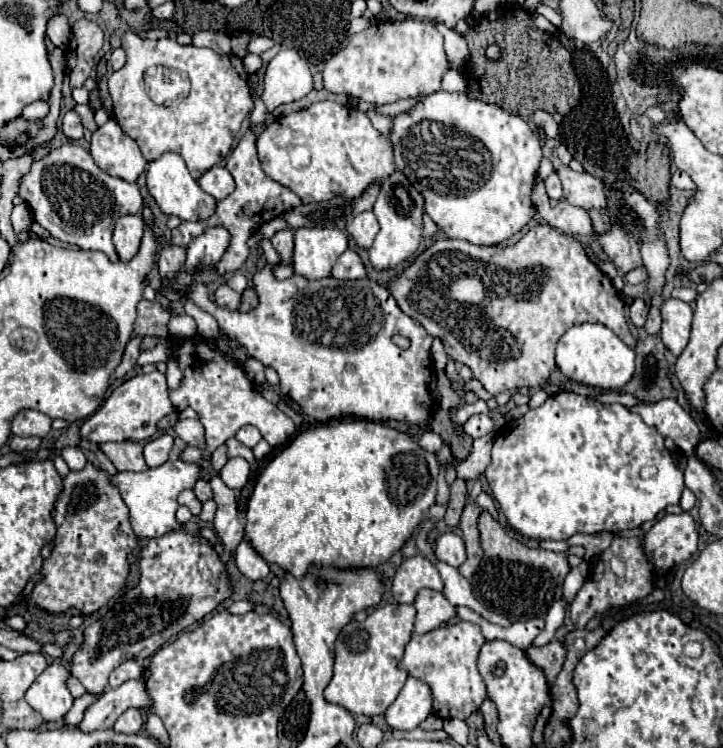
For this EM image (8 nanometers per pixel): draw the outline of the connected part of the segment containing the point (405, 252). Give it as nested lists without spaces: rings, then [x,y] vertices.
[[[400,170],[390,174],[382,182],[382,190],[374,204],[374,214],[380,222],[380,232],[374,238],[374,244],[370,248],[370,262],[374,264],[374,268],[378,268],[378,270],[394,268],[396,264],[412,258],[420,244],[420,238],[422,238],[424,196],[416,188],[410,188],[408,178]]]

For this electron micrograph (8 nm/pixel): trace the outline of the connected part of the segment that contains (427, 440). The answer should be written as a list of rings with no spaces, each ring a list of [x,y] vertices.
[[[424,432],[424,434],[420,436],[418,444],[420,444],[422,448],[426,448],[428,452],[434,452],[434,454],[442,448],[442,440],[440,440],[440,436],[434,434],[434,432]]]

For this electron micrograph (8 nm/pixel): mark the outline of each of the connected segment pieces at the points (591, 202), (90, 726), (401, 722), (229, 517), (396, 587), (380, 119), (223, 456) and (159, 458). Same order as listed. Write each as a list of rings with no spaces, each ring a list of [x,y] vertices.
[[[562,166],[556,170],[562,188],[564,198],[570,204],[576,204],[580,208],[592,210],[592,208],[606,208],[606,196],[602,190],[602,182],[590,174],[574,172],[570,166]]]
[[[142,678],[128,680],[122,686],[104,692],[86,712],[84,720],[80,724],[80,730],[92,732],[92,730],[106,730],[112,728],[116,718],[128,708],[145,709],[152,706],[152,698],[146,690],[146,684]]]
[[[408,676],[394,704],[386,710],[390,730],[414,730],[432,714],[432,688],[414,676]]]
[[[214,474],[210,478],[210,486],[214,492],[214,502],[218,504],[216,518],[214,518],[214,530],[218,538],[222,540],[222,544],[230,552],[234,552],[234,548],[244,536],[244,528],[238,520],[238,510],[236,510],[236,494],[220,480],[220,476],[214,476]]]
[[[414,556],[404,560],[392,580],[392,594],[400,604],[412,604],[420,590],[432,588],[442,592],[444,582],[438,568],[426,556]]]
[[[368,110],[366,112],[366,116],[370,118],[370,122],[372,122],[372,126],[382,134],[382,136],[390,136],[390,132],[392,132],[392,122],[394,122],[394,116],[384,116],[384,114],[380,114],[380,112],[376,112],[376,110]]]
[[[226,444],[219,446],[212,454],[211,454],[211,466],[215,473],[220,474],[222,467],[227,462],[227,452],[226,452]]]
[[[164,434],[164,436],[158,436],[154,440],[150,440],[146,446],[144,446],[144,458],[146,458],[146,464],[150,468],[154,466],[160,466],[168,460],[168,452],[172,448],[174,440],[170,434]]]

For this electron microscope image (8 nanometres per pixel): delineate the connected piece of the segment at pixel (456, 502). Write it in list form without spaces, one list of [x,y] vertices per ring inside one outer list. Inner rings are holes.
[[[456,478],[456,482],[450,488],[450,504],[448,504],[448,510],[446,510],[446,516],[444,516],[444,522],[450,528],[456,528],[458,526],[460,516],[462,516],[462,510],[466,506],[466,500],[468,500],[466,482],[462,478]]]

